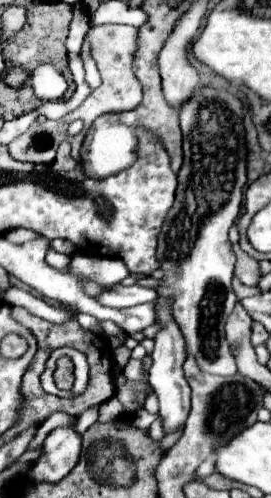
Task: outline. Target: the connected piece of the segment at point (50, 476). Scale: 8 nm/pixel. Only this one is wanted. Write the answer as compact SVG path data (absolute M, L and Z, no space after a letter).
M75 426L55 428L45 438L45 452L35 462L35 466L29 470L29 478L35 482L59 482L63 476L67 476L81 452L81 436L73 430Z

